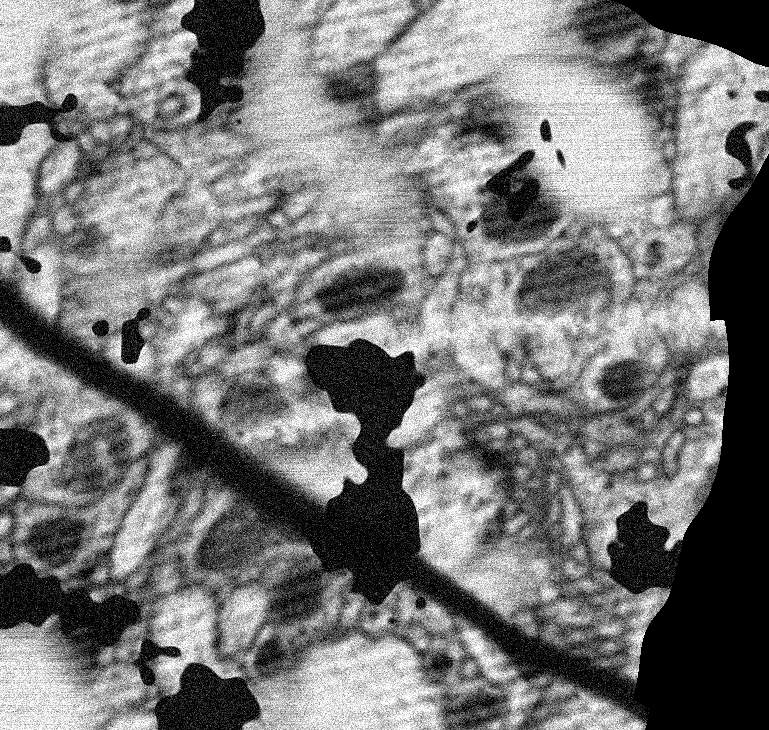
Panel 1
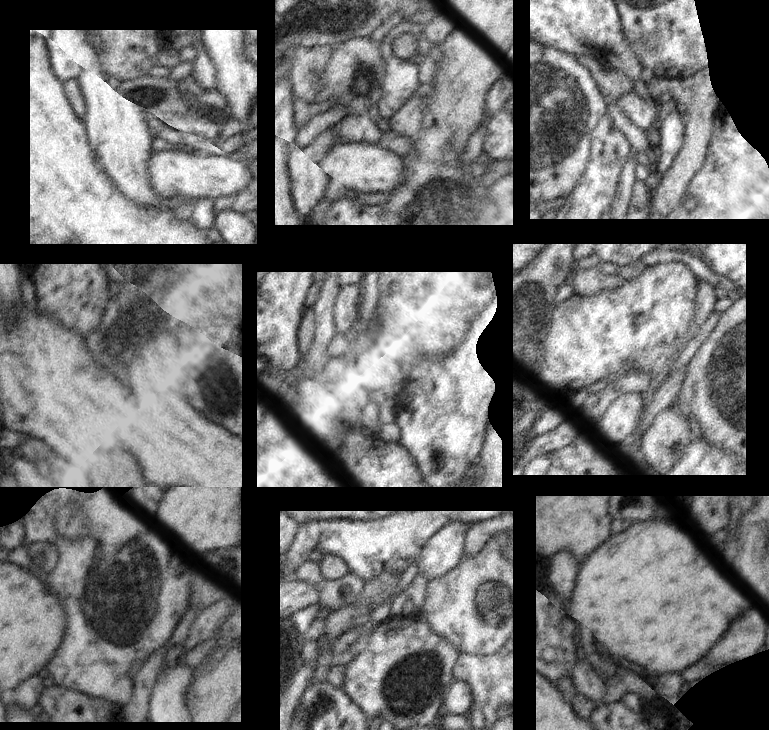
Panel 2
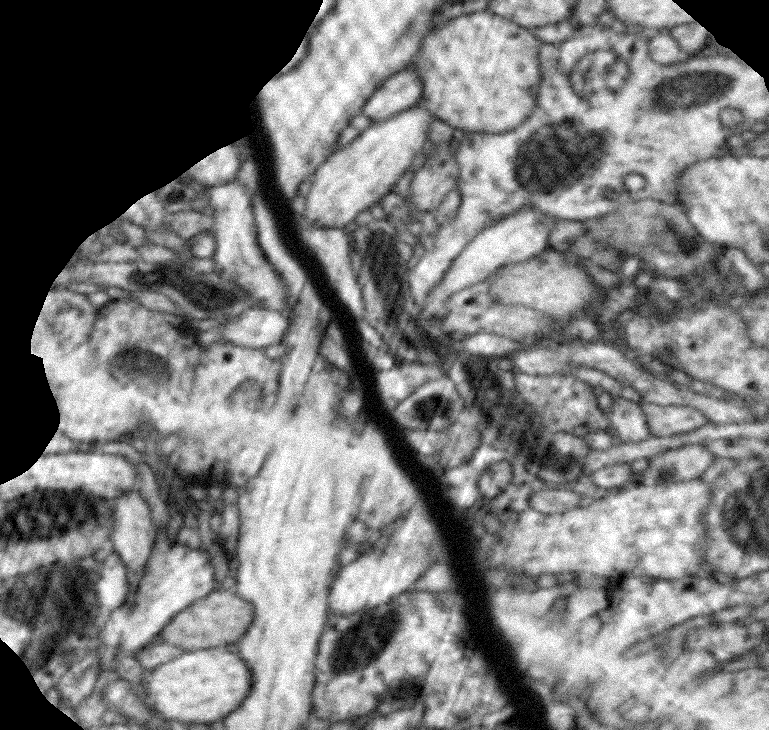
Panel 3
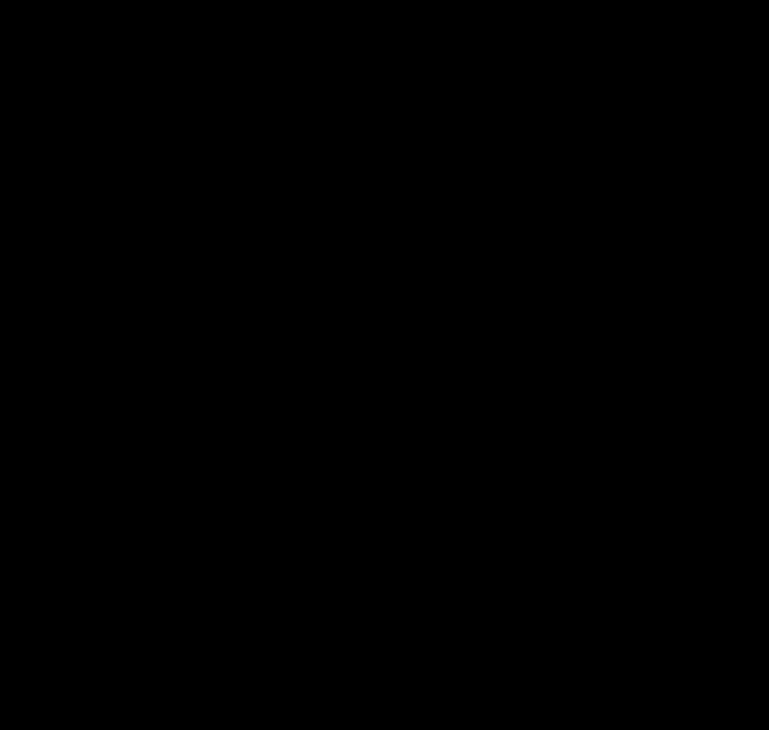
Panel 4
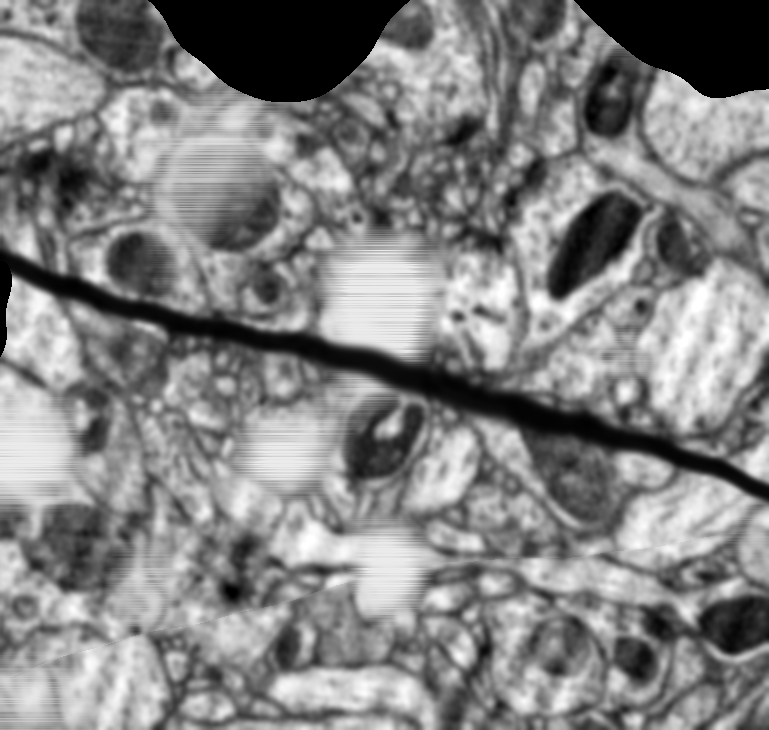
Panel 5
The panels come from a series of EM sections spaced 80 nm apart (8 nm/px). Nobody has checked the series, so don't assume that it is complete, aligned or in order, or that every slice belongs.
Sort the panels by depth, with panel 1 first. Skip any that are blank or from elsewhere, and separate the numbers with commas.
1, 5, 2, 3

